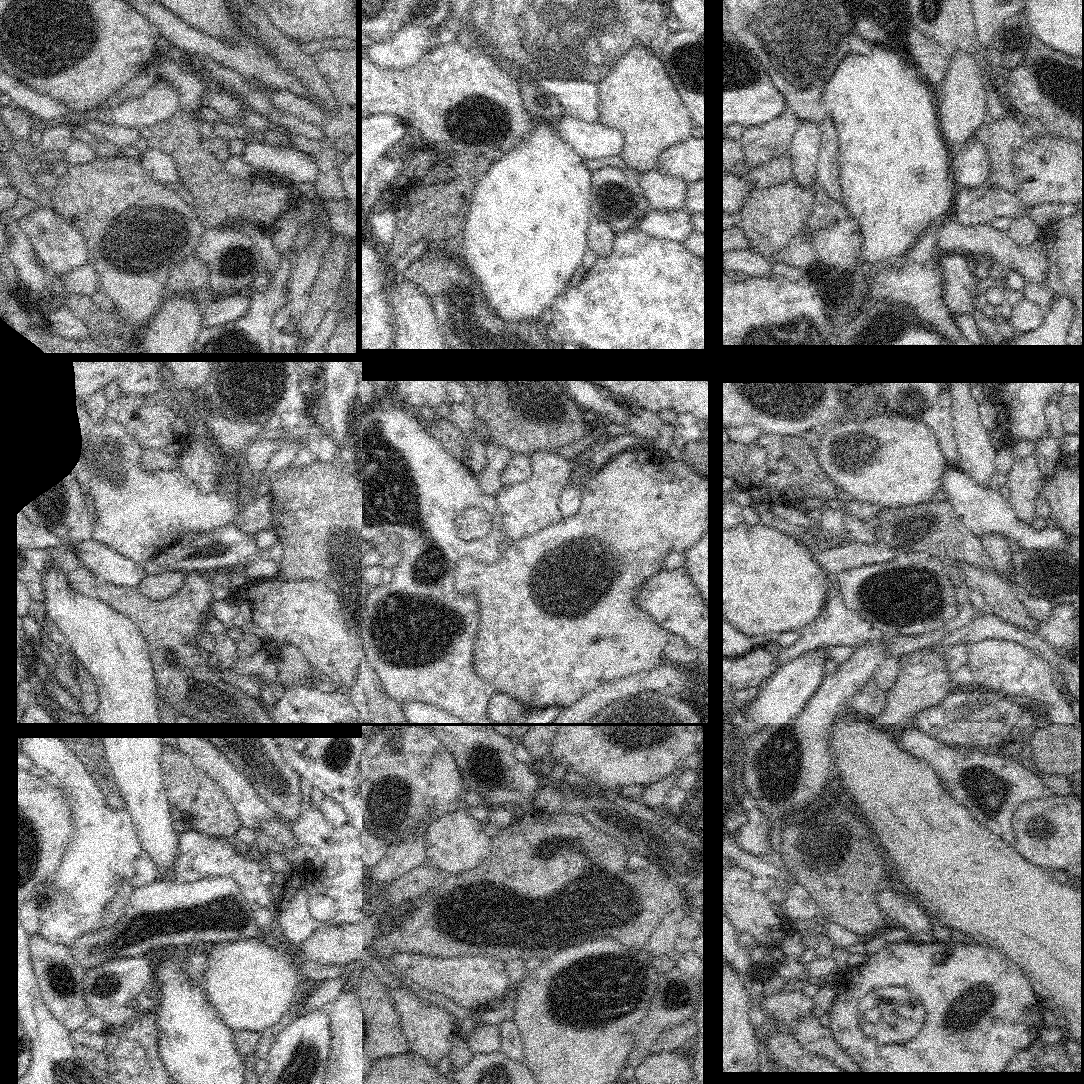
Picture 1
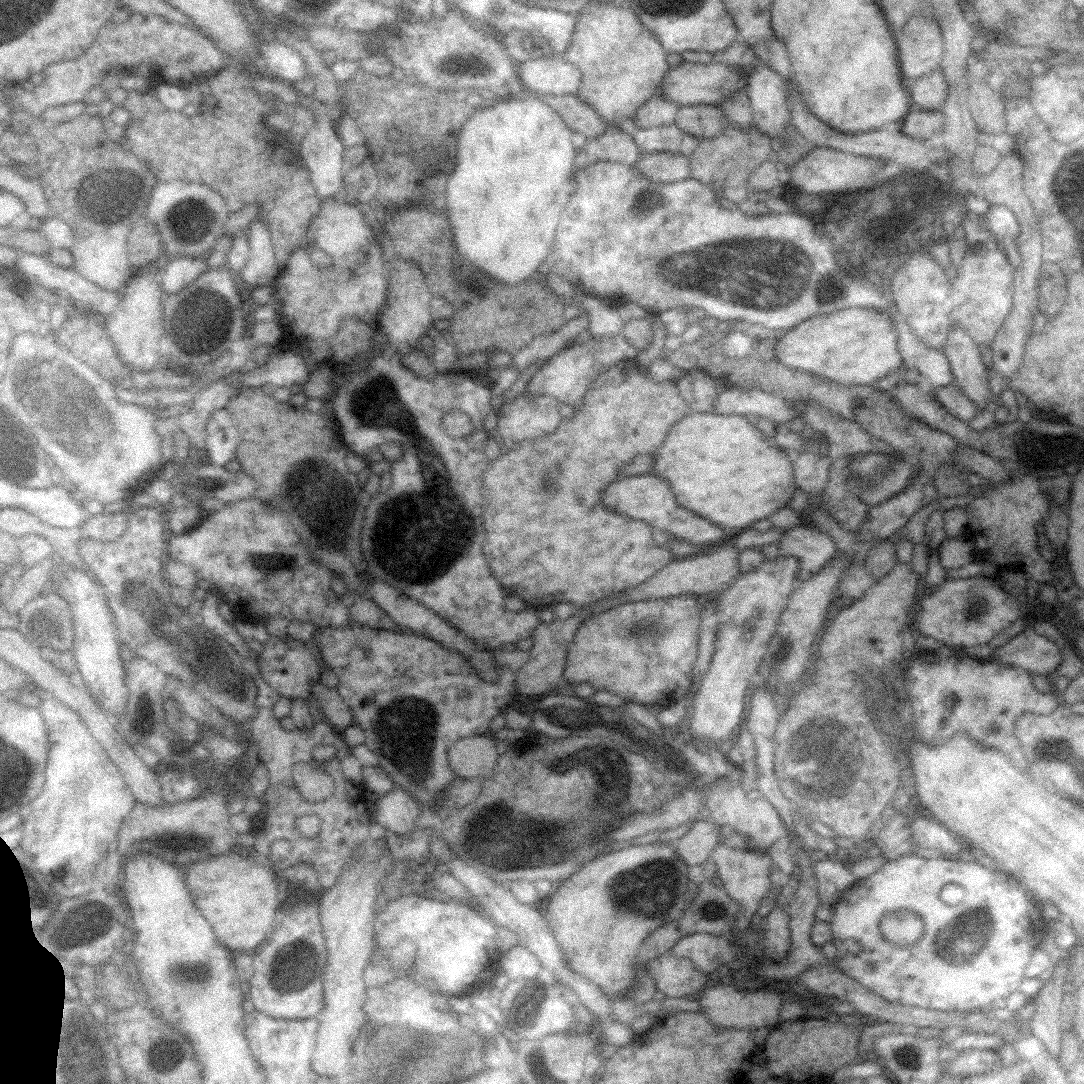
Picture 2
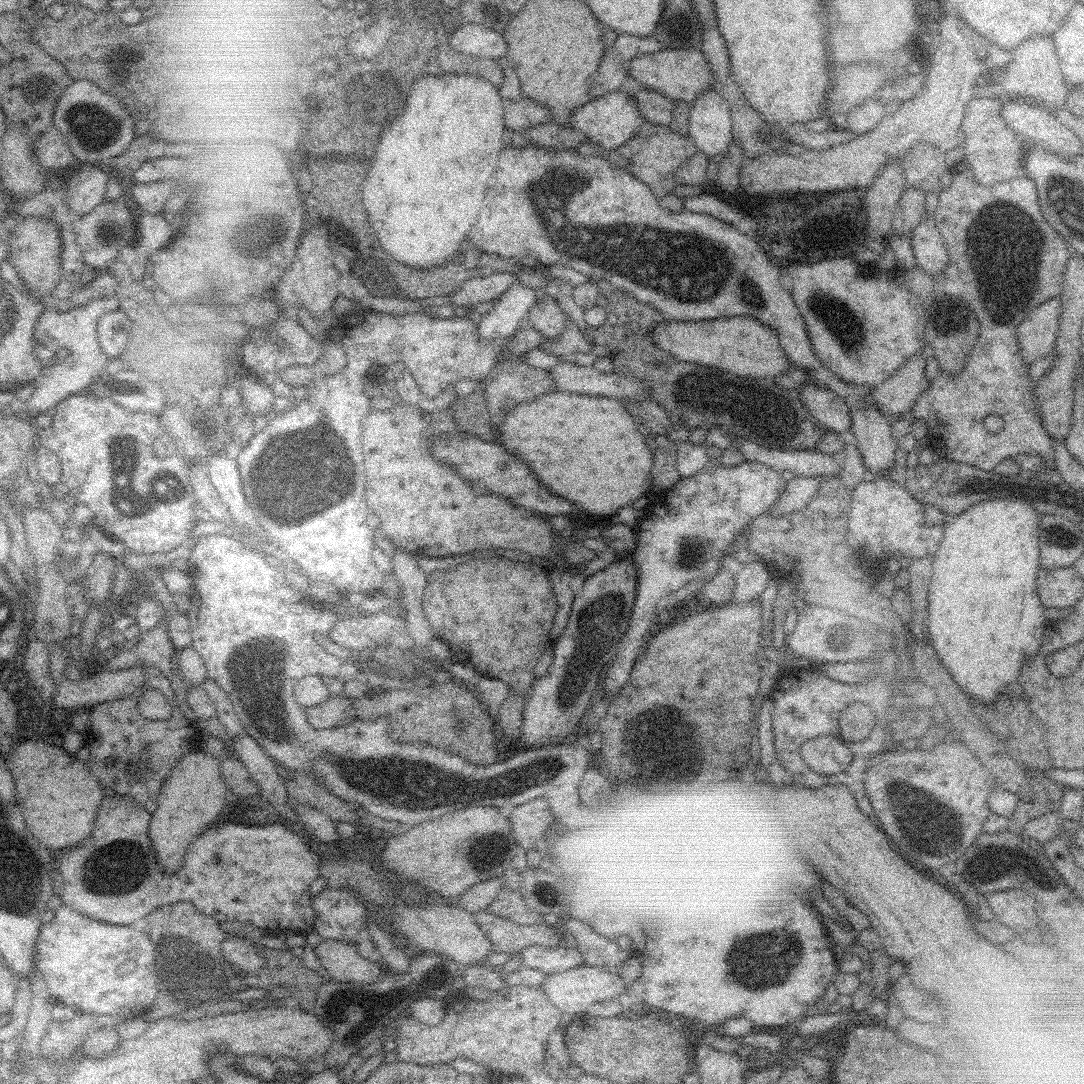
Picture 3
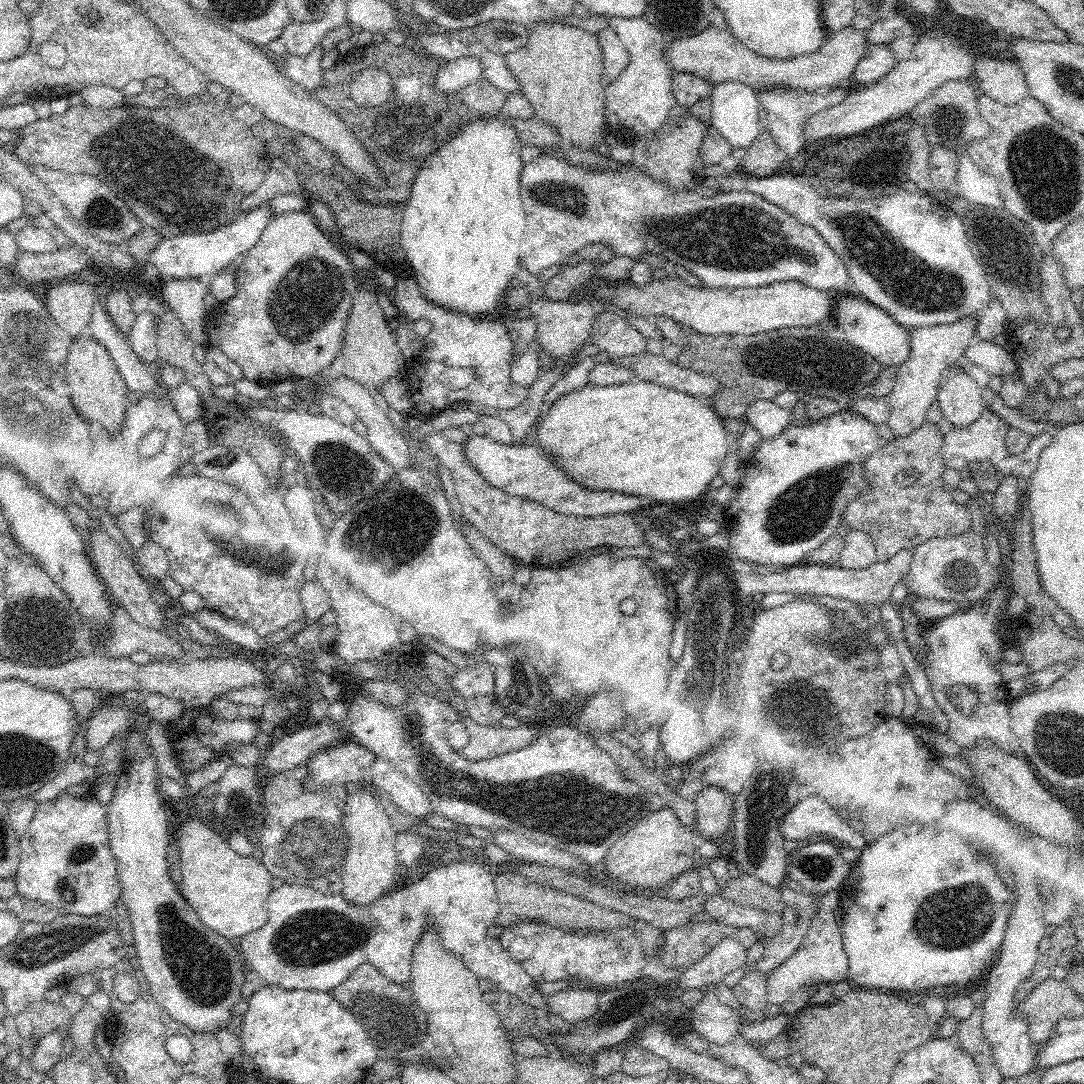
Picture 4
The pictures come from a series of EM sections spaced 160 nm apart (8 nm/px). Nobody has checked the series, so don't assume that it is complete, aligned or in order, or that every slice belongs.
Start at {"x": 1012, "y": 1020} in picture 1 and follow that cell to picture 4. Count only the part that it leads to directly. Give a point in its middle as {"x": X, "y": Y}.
{"x": 921, "y": 913}

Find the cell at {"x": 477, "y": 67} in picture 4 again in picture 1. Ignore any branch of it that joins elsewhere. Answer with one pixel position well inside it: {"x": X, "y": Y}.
{"x": 590, "y": 141}

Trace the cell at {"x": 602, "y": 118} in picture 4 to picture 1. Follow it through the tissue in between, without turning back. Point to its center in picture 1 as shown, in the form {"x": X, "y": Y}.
{"x": 638, "y": 98}

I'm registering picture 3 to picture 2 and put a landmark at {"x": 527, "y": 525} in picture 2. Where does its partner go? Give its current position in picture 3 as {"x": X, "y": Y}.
{"x": 401, "y": 473}

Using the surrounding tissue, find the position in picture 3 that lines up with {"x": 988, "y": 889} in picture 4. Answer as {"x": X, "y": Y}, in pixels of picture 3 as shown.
{"x": 798, "y": 947}

